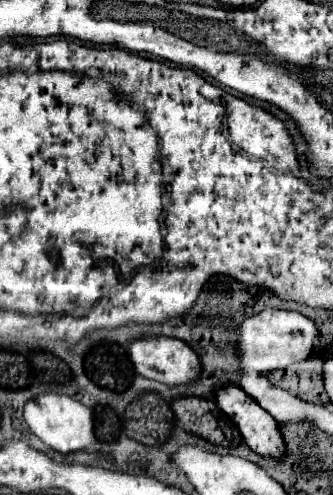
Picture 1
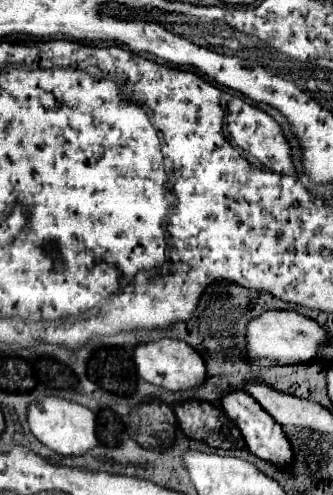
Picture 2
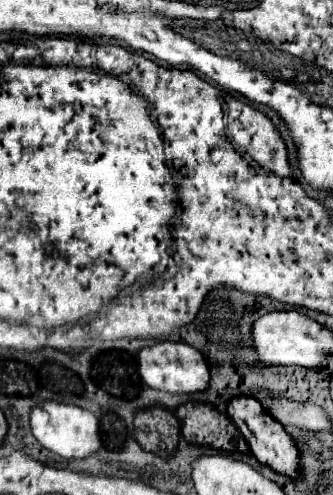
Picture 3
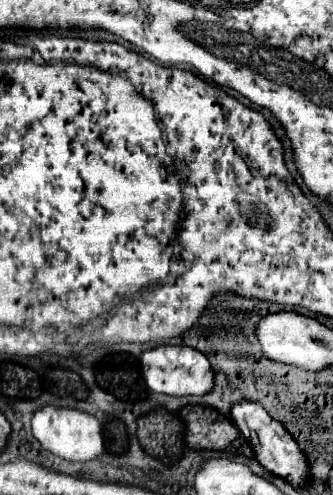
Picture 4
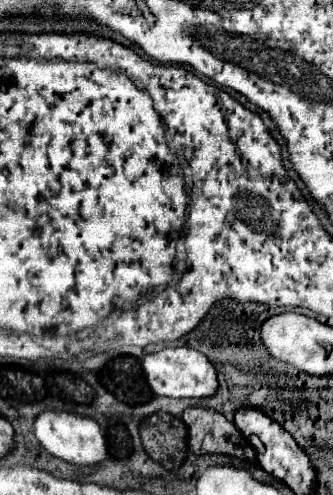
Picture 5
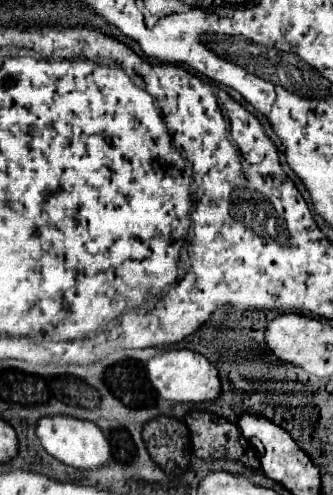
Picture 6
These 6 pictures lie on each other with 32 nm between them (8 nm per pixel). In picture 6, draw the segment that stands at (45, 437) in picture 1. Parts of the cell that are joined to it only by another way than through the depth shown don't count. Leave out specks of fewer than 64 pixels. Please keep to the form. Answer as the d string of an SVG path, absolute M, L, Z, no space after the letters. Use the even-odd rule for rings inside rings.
M66 416L42 418L38 422L36 434L38 434L44 450L66 466L72 466L78 470L94 470L106 466L112 460L106 436L102 434L102 430L96 424L90 421L74 420L74 418L66 418Z

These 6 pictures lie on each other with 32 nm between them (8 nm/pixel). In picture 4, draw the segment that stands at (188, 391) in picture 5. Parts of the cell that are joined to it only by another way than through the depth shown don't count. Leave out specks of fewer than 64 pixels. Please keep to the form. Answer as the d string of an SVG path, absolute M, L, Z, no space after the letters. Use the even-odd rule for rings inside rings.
M160 346L158 350L144 352L144 356L146 354L152 354L154 358L150 364L144 364L144 378L150 390L168 396L204 396L212 392L214 368L202 352L188 346Z

